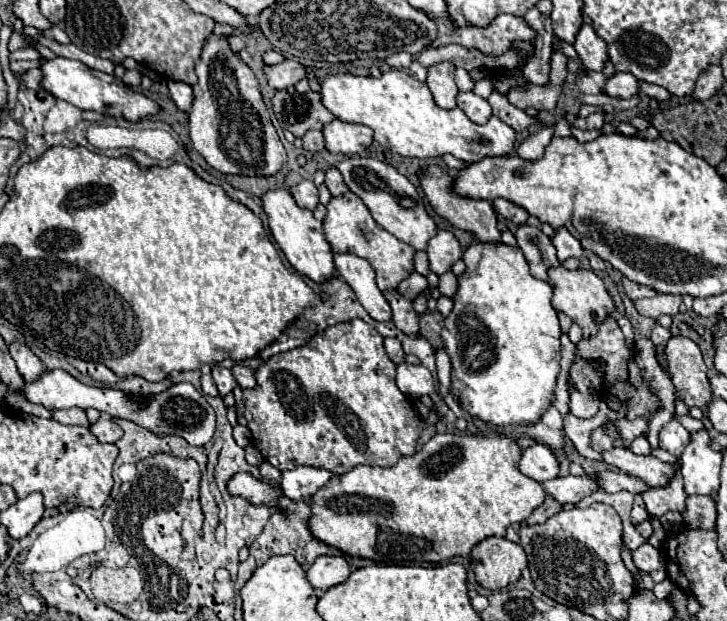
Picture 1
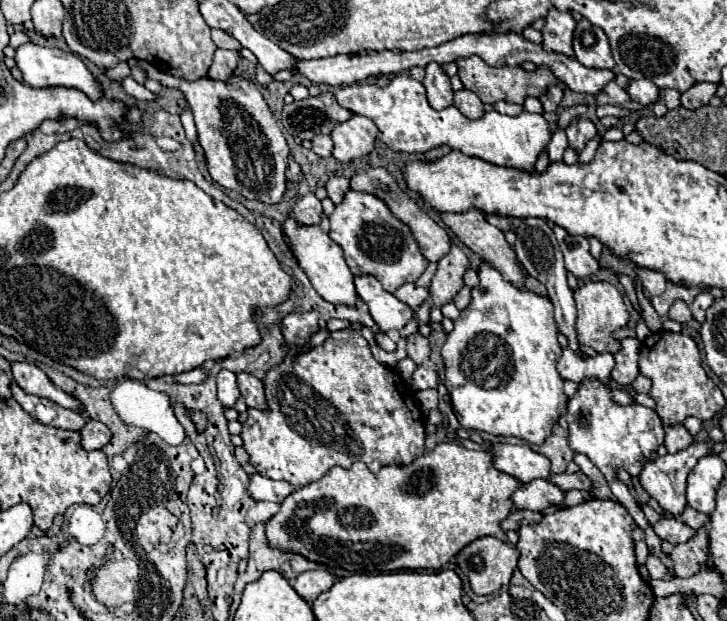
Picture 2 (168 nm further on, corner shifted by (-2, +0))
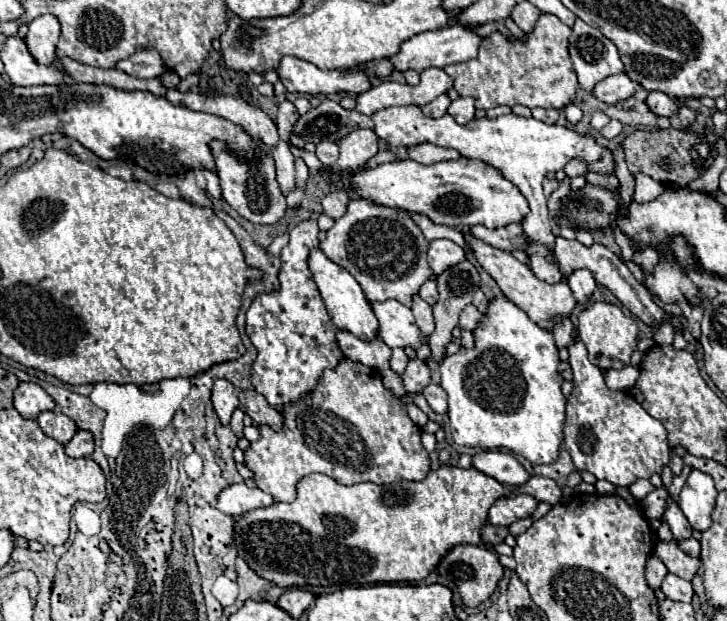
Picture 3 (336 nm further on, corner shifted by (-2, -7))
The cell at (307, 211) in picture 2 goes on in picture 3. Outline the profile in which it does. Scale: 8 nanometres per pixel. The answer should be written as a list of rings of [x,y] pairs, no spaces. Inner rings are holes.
[[[312,218],[298,222],[290,230],[288,248],[280,254],[280,290],[256,296],[246,312],[246,332],[258,348],[252,366],[252,384],[274,408],[298,400],[302,394],[316,388],[324,368],[334,368],[344,356],[336,344],[334,332],[326,328],[330,316],[306,264],[308,252],[318,246],[318,232],[318,222]]]

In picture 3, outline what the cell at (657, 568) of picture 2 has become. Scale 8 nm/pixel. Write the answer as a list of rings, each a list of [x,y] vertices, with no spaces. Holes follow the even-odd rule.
[[[666,574],[664,580],[662,580],[662,592],[666,594],[666,598],[670,600],[684,600],[684,602],[690,602],[694,592],[692,592],[692,584],[674,576],[674,574]]]

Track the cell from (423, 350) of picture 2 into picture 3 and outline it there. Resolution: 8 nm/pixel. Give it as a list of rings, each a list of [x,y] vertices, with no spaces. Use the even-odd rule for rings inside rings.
[[[418,356],[410,358],[402,380],[404,380],[404,386],[408,392],[422,392],[424,386],[430,384],[430,368],[428,368],[426,360],[420,360]]]

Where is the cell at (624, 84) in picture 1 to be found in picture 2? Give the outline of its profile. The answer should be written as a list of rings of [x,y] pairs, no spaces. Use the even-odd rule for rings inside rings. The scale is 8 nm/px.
[[[634,79],[634,81],[630,81],[626,91],[628,91],[628,95],[634,101],[638,101],[642,105],[652,105],[652,103],[660,101],[660,97],[662,97],[662,91],[648,79]]]

